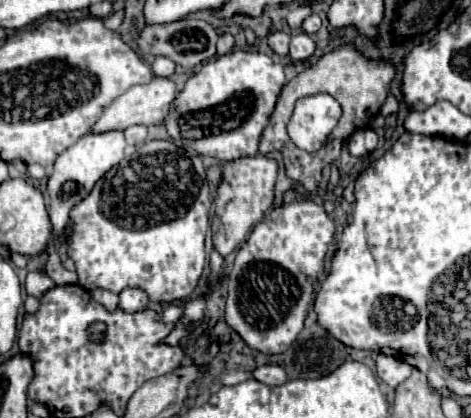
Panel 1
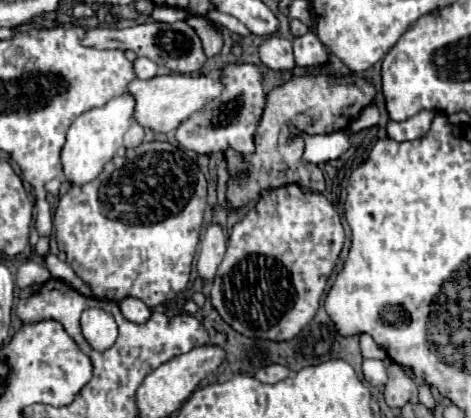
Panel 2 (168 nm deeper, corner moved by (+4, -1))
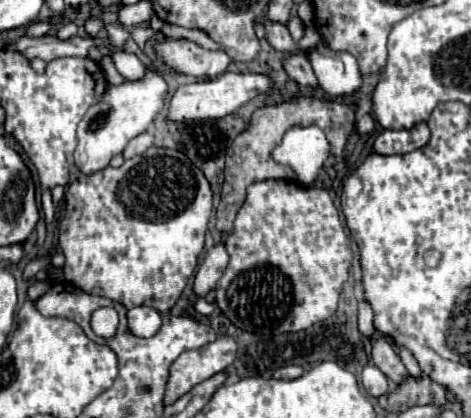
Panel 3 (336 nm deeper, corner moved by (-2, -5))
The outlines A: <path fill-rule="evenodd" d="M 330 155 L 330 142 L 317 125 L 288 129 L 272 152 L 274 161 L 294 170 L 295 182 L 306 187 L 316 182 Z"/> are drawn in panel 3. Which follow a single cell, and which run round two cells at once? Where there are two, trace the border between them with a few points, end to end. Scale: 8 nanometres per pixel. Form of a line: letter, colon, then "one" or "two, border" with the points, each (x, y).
A: one

